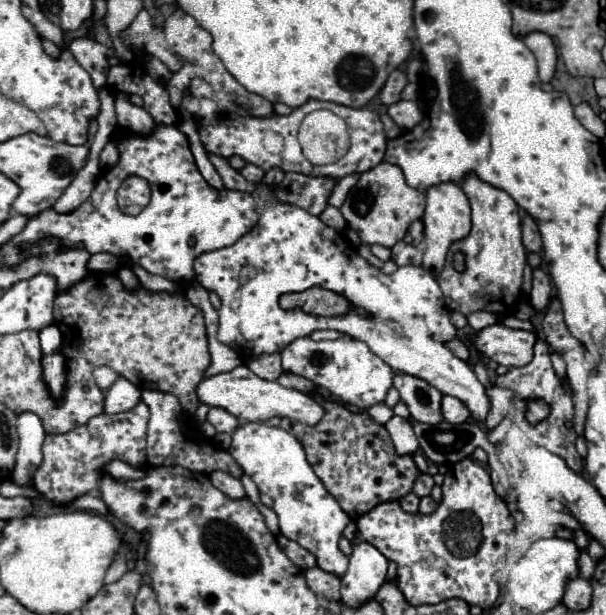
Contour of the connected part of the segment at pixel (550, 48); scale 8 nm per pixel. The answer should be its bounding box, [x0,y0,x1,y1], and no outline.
[522,32,558,84]

